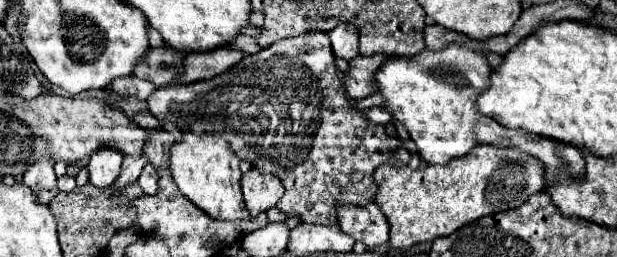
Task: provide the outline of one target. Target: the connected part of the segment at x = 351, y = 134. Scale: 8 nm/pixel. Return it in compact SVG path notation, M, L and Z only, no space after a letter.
M320 31L280 39L280 43L274 43L256 55L246 55L236 67L212 79L156 89L146 101L148 111L158 121L172 123L180 131L192 131L198 135L218 133L240 159L250 161L252 167L262 173L276 175L286 189L276 203L278 211L288 217L298 217L304 223L338 225L336 213L340 205L366 207L374 201L374 171L378 167L404 167L404 163L392 157L392 153L402 147L402 141L396 135L386 133L384 125L364 119L364 115L358 113L354 99L346 95L346 75L336 67L330 47L328 35Z

